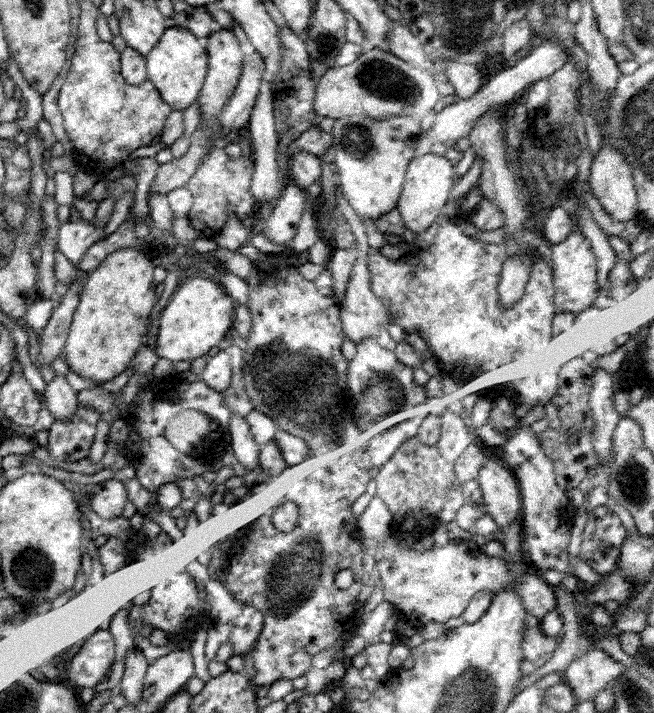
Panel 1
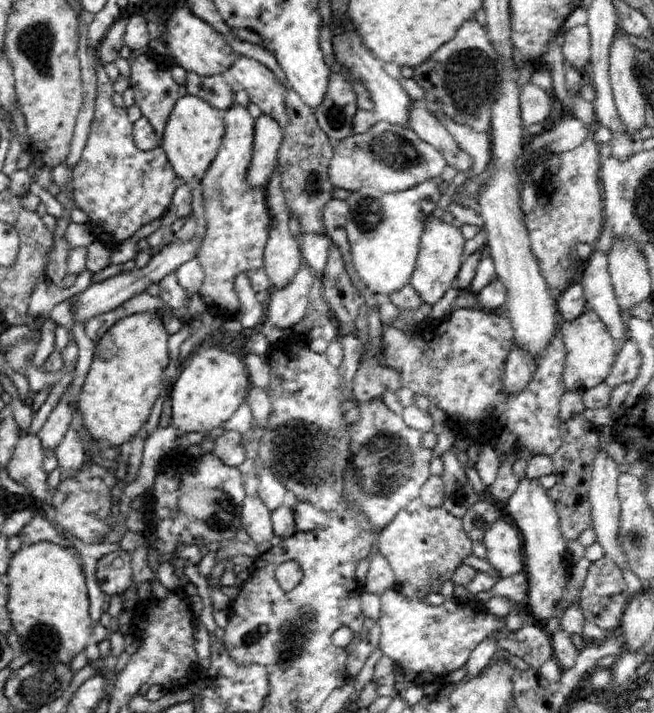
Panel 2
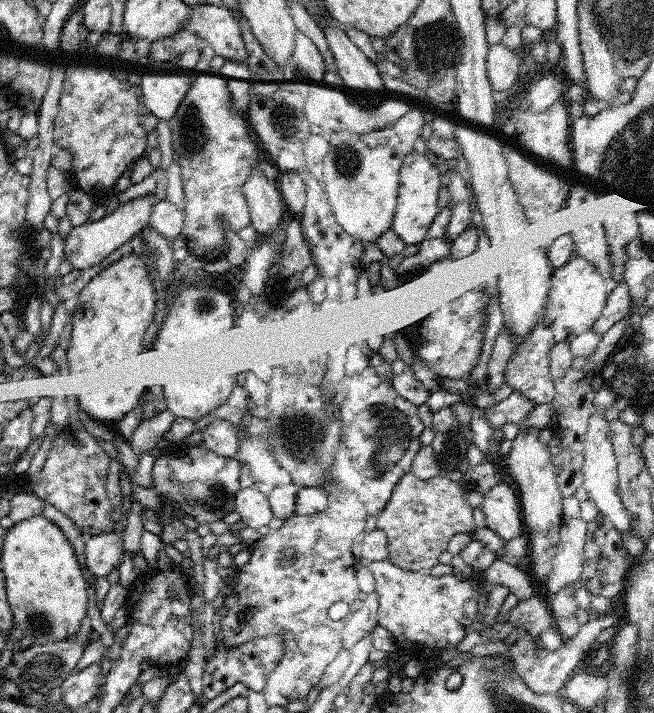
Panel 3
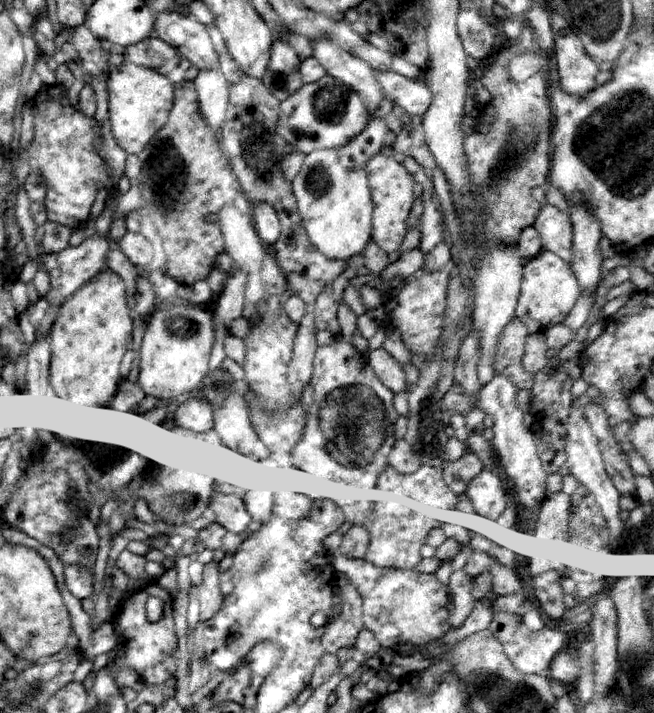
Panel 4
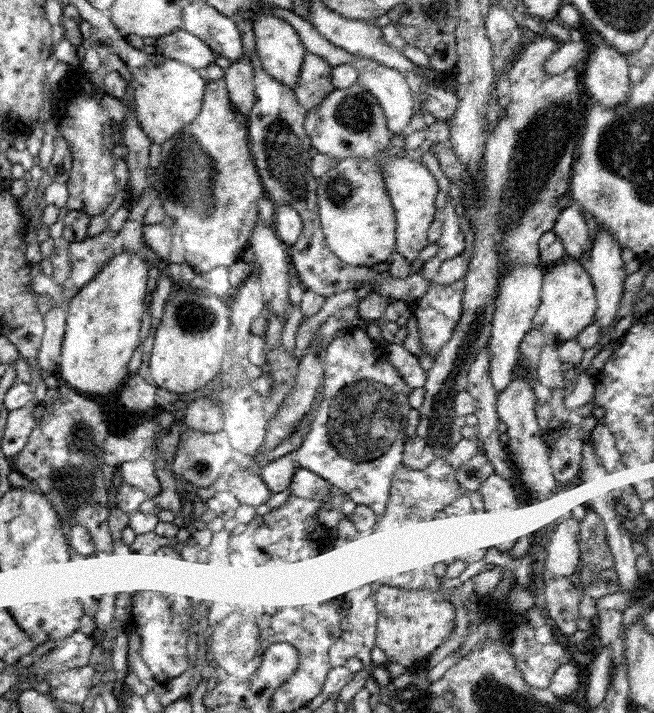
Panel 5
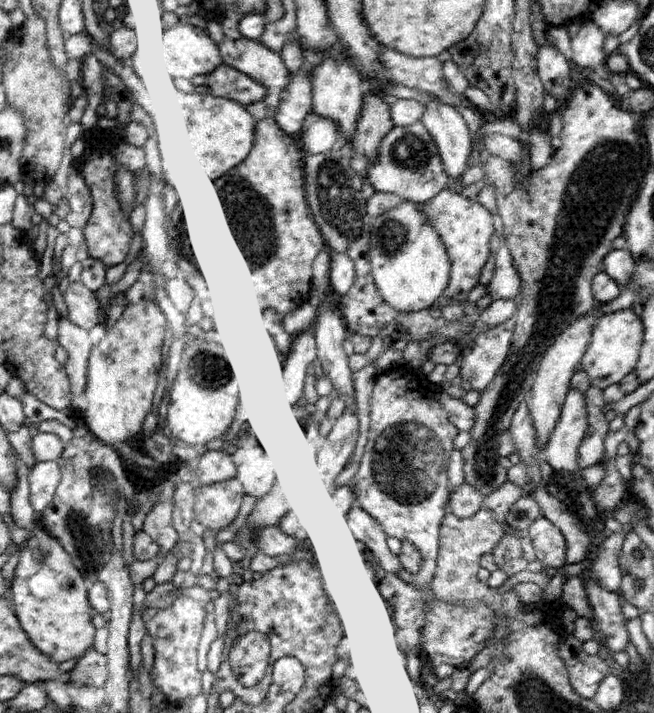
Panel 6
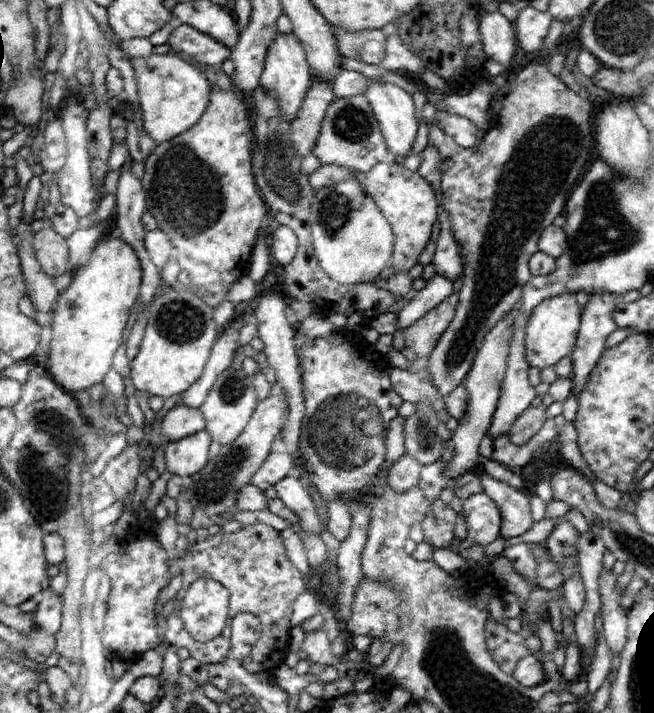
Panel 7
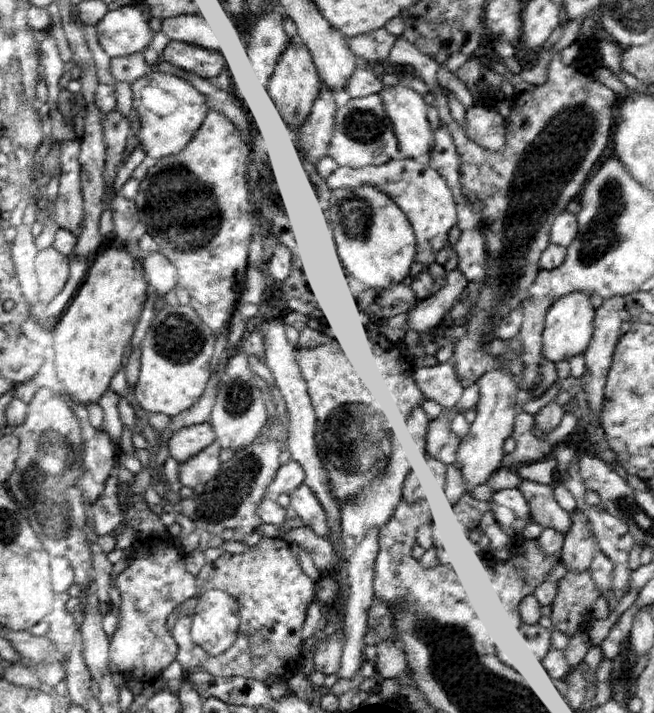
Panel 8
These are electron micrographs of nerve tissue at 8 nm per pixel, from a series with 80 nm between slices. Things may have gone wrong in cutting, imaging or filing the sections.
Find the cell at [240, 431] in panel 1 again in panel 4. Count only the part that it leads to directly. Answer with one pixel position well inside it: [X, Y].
[230, 512]

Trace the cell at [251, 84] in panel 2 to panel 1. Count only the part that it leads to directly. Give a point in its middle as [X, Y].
[262, 32]

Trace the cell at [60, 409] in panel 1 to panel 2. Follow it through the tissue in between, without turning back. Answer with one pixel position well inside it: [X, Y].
[72, 458]

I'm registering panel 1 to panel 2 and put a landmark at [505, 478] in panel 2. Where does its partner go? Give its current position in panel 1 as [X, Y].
[499, 420]

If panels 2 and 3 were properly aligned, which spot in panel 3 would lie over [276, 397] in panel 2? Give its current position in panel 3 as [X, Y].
[271, 379]

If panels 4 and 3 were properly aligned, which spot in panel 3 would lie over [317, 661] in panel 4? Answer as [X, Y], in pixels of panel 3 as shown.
[329, 654]

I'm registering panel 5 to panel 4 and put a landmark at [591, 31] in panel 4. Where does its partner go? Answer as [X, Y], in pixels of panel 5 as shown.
[623, 25]

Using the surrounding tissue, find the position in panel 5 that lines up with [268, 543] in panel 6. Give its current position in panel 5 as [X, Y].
[252, 496]

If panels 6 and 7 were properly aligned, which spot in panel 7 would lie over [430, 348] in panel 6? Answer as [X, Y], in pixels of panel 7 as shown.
[374, 317]

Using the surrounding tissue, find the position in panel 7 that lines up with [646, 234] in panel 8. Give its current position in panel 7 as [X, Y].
[634, 246]

